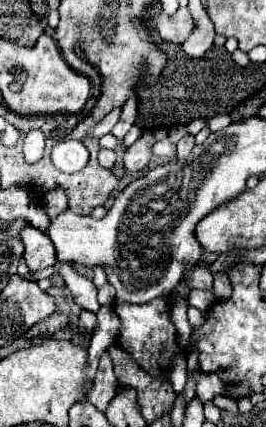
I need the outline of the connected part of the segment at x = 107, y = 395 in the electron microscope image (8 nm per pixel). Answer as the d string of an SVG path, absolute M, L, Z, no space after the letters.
M105 353L99 361L97 367L97 375L95 375L95 387L93 391L89 391L87 401L93 403L99 411L105 411L105 407L109 405L109 401L115 397L117 393L117 377L113 373L113 363L111 357Z

